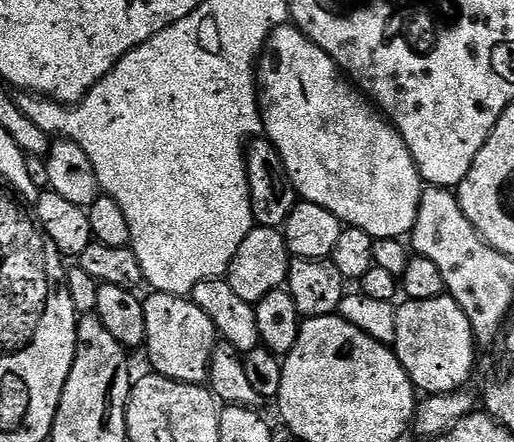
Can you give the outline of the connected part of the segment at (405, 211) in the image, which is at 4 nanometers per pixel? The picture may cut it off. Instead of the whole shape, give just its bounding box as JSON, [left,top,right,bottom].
[256,23,424,239]

